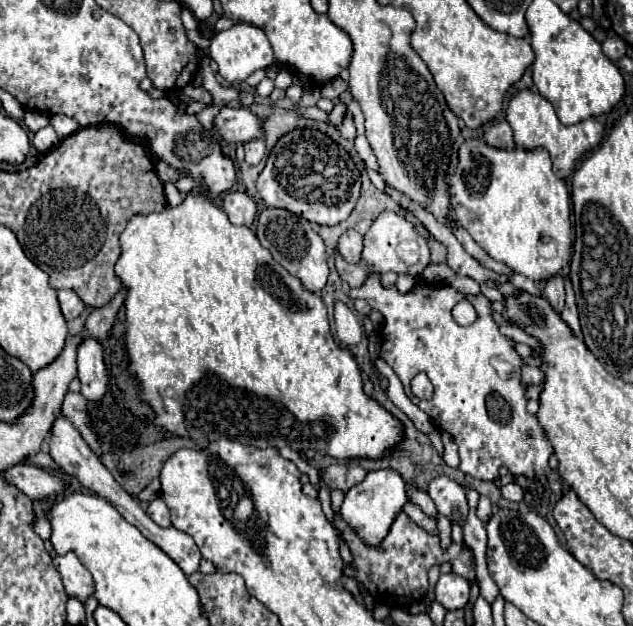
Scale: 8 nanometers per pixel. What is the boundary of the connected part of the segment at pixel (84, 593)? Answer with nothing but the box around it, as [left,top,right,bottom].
[45,541,93,601]

